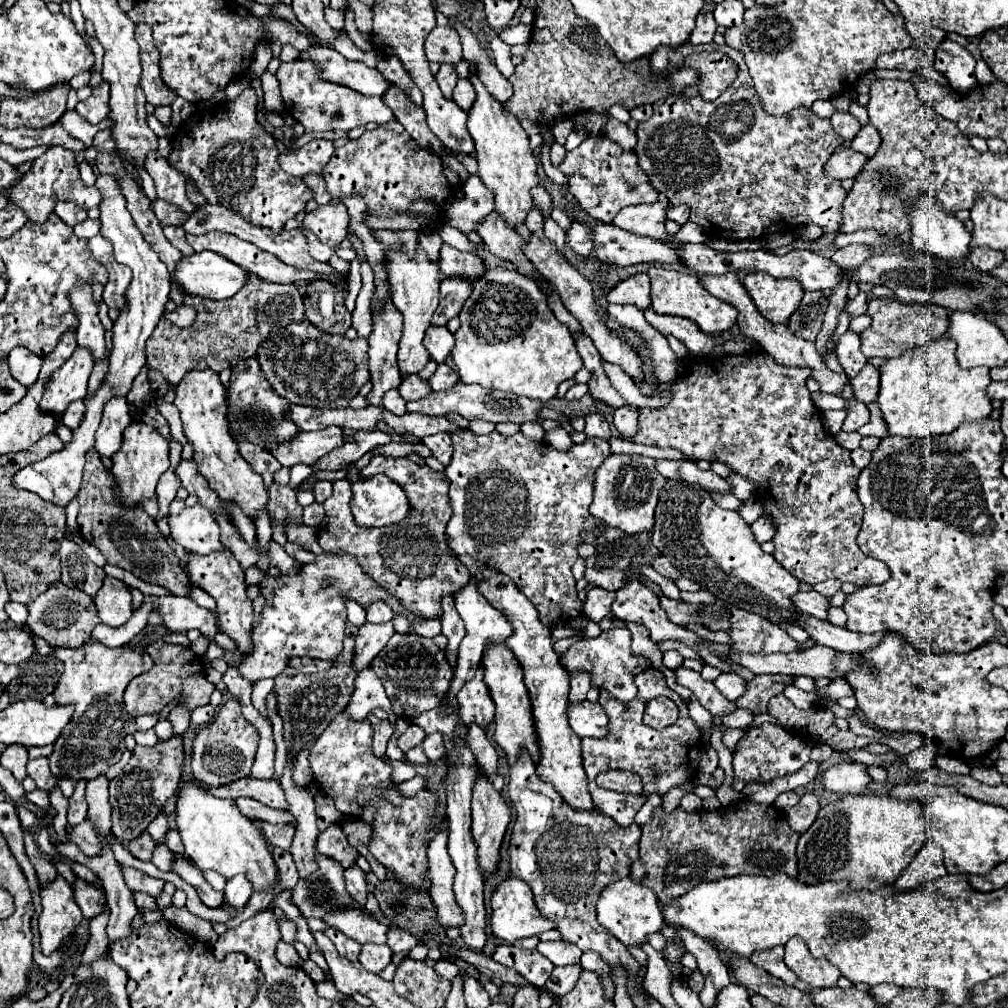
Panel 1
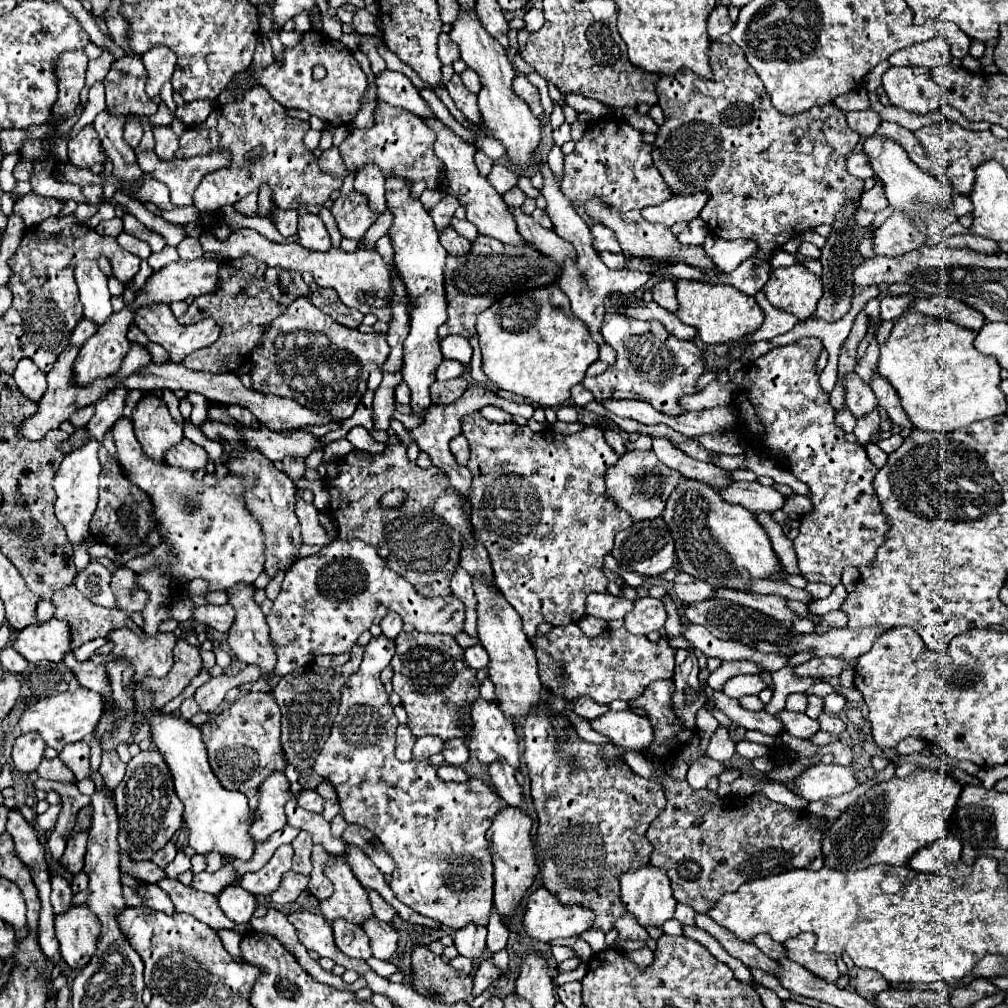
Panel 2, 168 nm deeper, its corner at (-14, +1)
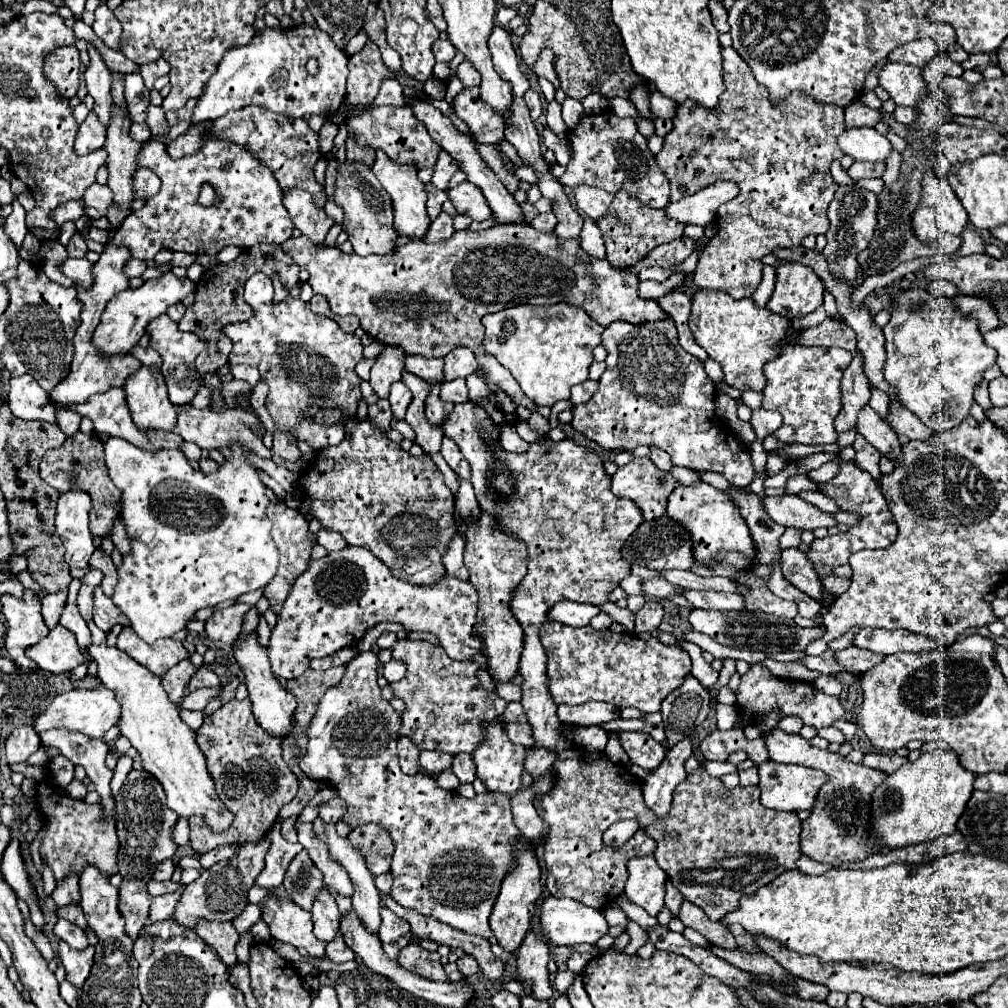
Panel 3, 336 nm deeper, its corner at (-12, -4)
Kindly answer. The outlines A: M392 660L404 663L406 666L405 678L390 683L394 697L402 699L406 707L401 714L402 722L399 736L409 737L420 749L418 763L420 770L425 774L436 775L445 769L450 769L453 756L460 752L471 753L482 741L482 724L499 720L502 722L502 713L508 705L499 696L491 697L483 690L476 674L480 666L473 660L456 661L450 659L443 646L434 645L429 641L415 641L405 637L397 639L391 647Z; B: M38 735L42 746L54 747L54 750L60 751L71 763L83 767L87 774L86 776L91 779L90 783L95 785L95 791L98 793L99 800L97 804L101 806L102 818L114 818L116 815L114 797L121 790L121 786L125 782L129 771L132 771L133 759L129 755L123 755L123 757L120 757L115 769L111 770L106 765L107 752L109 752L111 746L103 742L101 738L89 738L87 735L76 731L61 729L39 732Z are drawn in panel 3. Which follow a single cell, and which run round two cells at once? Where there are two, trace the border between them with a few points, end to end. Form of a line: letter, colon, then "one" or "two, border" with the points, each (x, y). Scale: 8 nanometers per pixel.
A: two, border (420, 750), (442, 750), (452, 756)
B: two, border (114, 770), (110, 780), (110, 790), (113, 798)

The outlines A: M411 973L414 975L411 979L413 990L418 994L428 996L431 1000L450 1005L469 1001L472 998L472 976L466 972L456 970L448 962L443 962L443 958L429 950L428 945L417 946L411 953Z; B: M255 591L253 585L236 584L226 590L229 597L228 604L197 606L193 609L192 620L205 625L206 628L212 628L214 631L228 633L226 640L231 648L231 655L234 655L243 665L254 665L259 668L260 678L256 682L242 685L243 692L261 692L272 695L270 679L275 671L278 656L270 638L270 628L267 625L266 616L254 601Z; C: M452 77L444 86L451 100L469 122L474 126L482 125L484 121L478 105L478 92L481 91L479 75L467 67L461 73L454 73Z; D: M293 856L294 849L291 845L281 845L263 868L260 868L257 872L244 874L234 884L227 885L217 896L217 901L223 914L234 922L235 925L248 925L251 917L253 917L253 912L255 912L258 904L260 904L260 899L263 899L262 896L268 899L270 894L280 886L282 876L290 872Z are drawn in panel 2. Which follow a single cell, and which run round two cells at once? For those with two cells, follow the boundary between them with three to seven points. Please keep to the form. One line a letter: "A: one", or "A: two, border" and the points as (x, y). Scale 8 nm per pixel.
A: one
B: two, border (228, 604), (234, 609), (234, 620), (227, 630), (228, 632)
C: two, border (460, 73), (459, 77), (462, 83), (473, 93), (477, 94)
D: two, border (236, 882), (248, 891), (260, 898)

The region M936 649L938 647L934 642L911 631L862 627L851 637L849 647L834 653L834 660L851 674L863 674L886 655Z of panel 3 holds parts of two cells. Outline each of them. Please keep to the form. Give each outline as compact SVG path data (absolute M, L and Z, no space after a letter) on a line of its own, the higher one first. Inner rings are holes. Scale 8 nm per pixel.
M862 627L851 637L850 646L857 650L869 650L880 655L900 652L931 651L938 649L934 642L922 635L902 629Z
M853 646L834 653L835 663L851 674L863 674L869 668L880 663L882 659L884 659L883 655L869 650L857 650L857 647Z

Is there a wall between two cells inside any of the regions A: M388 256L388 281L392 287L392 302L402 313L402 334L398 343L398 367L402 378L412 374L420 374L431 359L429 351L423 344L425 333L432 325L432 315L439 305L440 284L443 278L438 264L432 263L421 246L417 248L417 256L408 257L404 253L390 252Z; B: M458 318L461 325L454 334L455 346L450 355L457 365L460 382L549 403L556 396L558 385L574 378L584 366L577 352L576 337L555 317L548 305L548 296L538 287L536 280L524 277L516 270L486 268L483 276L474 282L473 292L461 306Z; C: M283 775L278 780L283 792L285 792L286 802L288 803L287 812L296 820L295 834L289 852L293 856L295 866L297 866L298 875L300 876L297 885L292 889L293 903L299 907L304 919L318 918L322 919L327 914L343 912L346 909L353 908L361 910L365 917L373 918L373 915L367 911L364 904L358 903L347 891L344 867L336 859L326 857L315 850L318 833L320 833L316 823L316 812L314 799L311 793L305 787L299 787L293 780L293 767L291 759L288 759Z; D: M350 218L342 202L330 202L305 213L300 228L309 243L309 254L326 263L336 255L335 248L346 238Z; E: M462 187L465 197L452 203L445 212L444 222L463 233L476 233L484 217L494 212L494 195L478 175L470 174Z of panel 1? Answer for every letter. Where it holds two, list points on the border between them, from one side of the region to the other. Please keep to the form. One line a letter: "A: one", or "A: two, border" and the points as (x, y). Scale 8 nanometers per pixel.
A: one
B: one
C: two, border (316, 852), (316, 869), (307, 877), (300, 878)
D: two, border (304, 230), (311, 231), (322, 242), (334, 248)
E: one

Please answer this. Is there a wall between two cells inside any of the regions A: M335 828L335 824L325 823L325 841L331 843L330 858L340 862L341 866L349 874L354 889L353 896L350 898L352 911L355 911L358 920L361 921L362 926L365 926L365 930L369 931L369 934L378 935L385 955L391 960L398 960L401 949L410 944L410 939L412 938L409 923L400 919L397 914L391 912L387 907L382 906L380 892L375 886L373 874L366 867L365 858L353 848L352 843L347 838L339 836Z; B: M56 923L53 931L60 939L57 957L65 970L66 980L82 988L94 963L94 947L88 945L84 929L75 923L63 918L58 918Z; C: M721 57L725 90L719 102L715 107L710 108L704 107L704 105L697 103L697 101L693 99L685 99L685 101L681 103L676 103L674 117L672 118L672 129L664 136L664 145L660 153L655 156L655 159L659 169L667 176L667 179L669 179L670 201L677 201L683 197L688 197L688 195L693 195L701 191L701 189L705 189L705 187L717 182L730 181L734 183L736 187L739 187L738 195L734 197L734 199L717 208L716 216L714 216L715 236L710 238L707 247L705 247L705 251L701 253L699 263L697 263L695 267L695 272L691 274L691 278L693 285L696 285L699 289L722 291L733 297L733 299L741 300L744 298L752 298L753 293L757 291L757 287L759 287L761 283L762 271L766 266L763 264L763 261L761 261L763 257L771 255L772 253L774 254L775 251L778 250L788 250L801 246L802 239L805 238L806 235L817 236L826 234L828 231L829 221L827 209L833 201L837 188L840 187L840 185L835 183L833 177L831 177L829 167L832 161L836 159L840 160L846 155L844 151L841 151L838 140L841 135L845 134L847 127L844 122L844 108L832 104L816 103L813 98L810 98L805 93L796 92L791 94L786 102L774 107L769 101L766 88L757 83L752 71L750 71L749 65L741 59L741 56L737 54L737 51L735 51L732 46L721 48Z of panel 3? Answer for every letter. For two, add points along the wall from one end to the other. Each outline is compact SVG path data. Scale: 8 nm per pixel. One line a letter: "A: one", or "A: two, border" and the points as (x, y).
A: two, border (382, 906), (379, 909), (381, 924), (378, 934)
B: two, border (60, 940), (65, 940), (75, 948), (88, 945)
C: one

